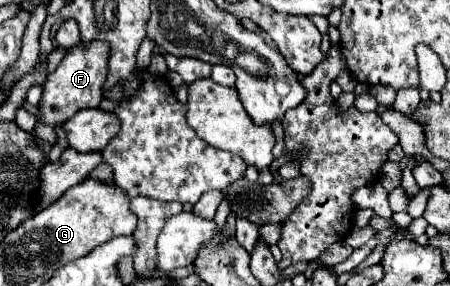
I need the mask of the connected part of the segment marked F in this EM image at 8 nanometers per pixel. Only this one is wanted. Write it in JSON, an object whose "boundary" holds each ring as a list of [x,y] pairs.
{"boundary":[[[80,42],[78,46],[66,50],[64,60],[56,68],[56,72],[48,76],[44,84],[44,92],[40,100],[42,120],[50,126],[56,126],[70,120],[82,108],[96,108],[104,98],[102,86],[106,82],[108,58],[110,58],[110,46],[106,46],[106,42]]]}

